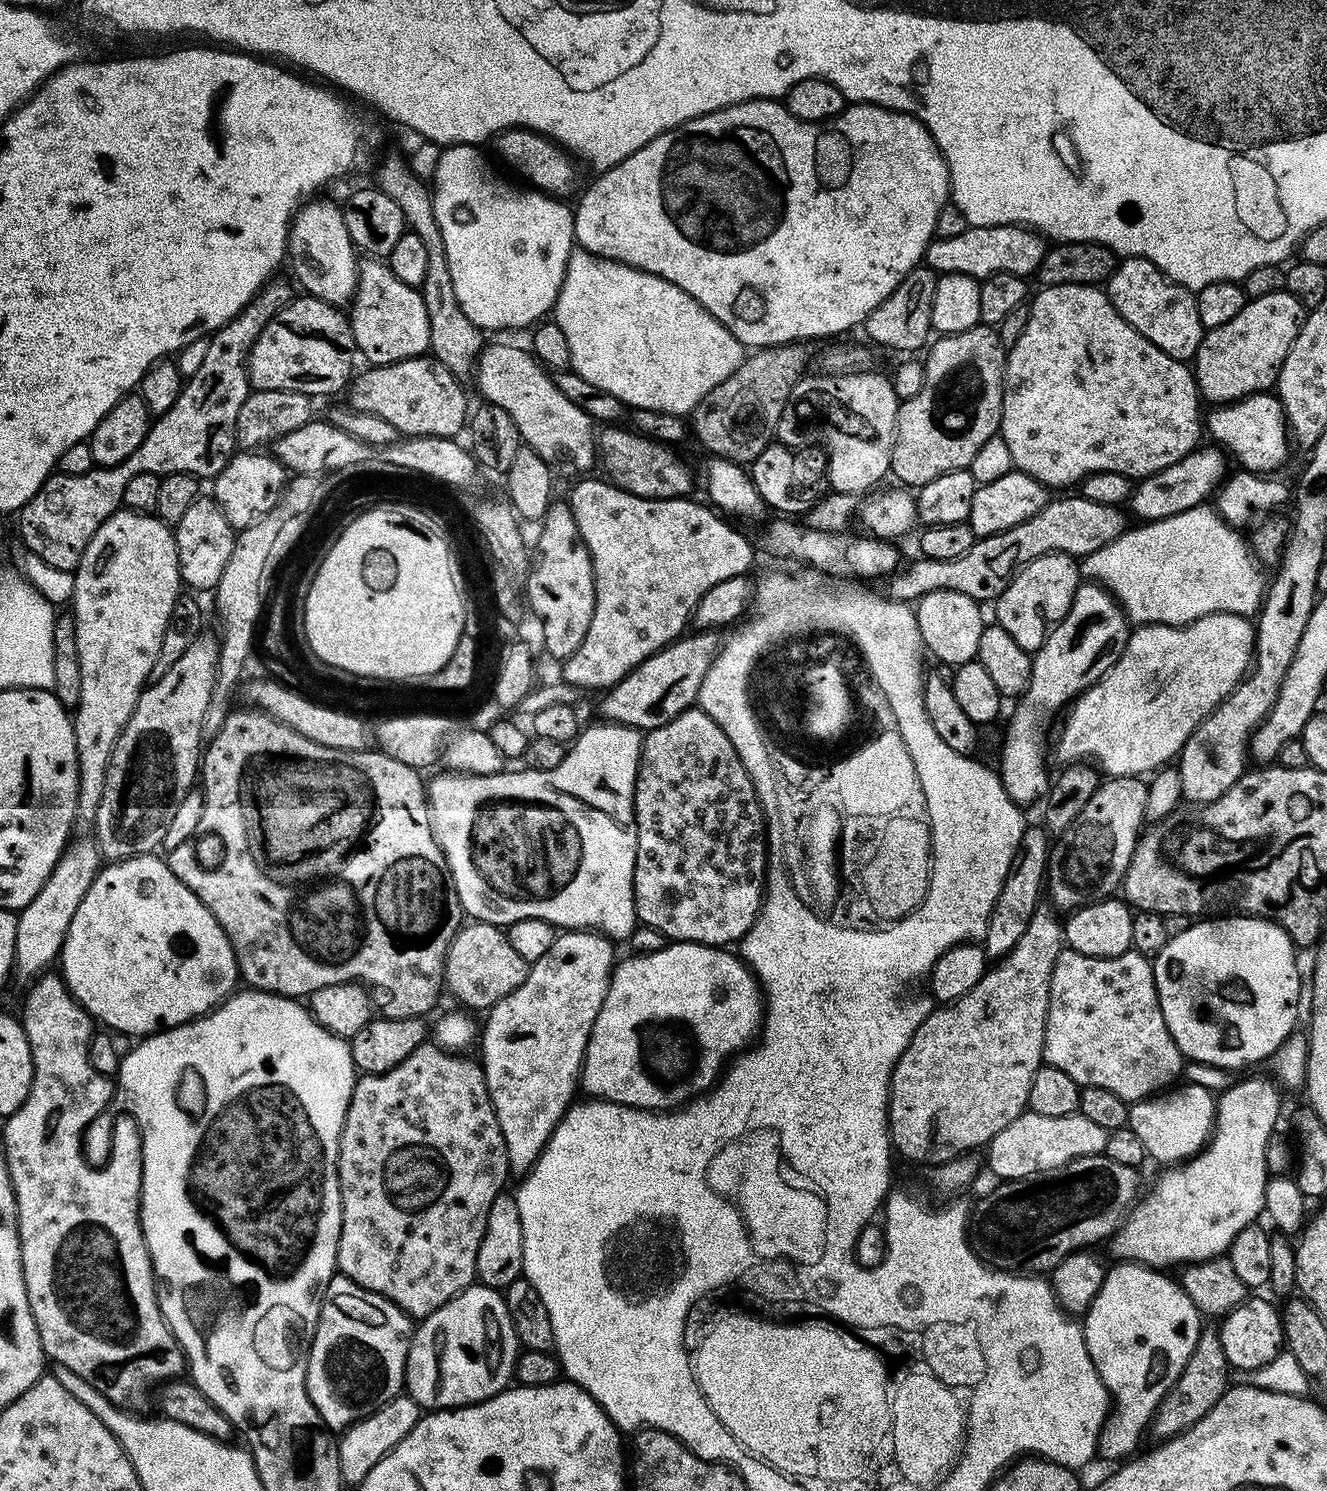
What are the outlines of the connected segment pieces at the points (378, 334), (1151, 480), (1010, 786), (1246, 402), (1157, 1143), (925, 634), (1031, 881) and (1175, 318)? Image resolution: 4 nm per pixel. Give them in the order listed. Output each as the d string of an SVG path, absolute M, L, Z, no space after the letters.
M383 259L359 261L351 308L350 323L356 350L368 359L369 365L397 364L423 357L429 351L430 318L426 318L426 302L421 289L406 286Z
M1201 447L1195 452L1186 454L1186 458L1154 474L1137 479L1130 497L1133 512L1131 515L1133 517L1136 515L1137 521L1151 522L1165 520L1174 514L1182 514L1191 508L1201 507L1202 502L1207 501L1204 499L1207 496L1209 499L1215 493L1226 476L1226 471L1224 472L1225 453L1219 447L1211 447Z
M1095 582L1081 583L1060 623L1052 625L1043 646L1036 649L1031 657L1032 669L1028 687L1022 695L1024 704L1017 706L1016 713L1008 724L1008 733L1004 736L998 780L1004 785L1006 794L1013 804L1027 806L1034 803L1043 792L1045 795L1049 791L1048 760L1044 757L1044 723L1051 718L1055 708L1067 709L1077 696L1082 695L1090 686L1094 686L1094 682L1098 682L1102 674L1106 674L1106 670L1120 655L1120 649L1124 647L1129 635L1129 621L1125 617L1123 608L1116 603L1115 596Z
M1271 391L1256 392L1241 400L1234 400L1230 404L1221 404L1211 409L1212 413L1206 416L1206 432L1213 436L1215 443L1229 457L1237 460L1239 467L1245 472L1257 474L1276 474L1280 467L1288 460L1288 440L1290 441L1290 429L1284 418L1284 407L1280 404L1279 396Z
M1187 1082L1181 1085L1181 1088L1173 1087L1171 1090L1153 1094L1146 1100L1137 1100L1128 1109L1126 1127L1138 1134L1138 1139L1142 1141L1142 1146L1146 1146L1149 1157L1153 1161L1161 1160L1164 1166L1190 1160L1199 1154L1212 1139L1216 1127L1217 1097L1211 1096L1208 1088Z
M931 592L920 597L915 601L914 611L923 647L927 651L929 648L942 663L949 666L977 659L979 639L986 625L986 620L980 617L980 608L977 601L957 592Z
M1032 826L1025 827L1014 866L1004 880L992 917L988 920L988 929L982 938L984 954L989 961L999 960L1010 950L1014 950L1014 946L1018 946L1018 938L1029 935L1031 928L1028 927L1032 924L1032 915L1035 914L1036 907L1040 904L1040 896L1042 900L1042 893L1046 888L1049 851L1050 840L1044 837L1043 830Z
M1129 256L1117 263L1111 278L1106 281L1106 291L1118 314L1122 314L1138 334L1154 342L1158 350L1185 362L1195 357L1206 329L1202 326L1202 318L1198 318L1193 289L1174 283L1167 274L1158 270L1158 266L1154 266L1154 262L1140 256Z

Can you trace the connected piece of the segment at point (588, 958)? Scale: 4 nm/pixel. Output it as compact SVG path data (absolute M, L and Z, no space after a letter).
M561 931L554 946L550 946L550 950L546 950L546 954L529 967L526 982L499 1000L493 1008L487 1009L485 1016L488 1017L484 1020L484 1028L482 1024L478 1045L484 1051L484 1081L506 1142L508 1167L513 1173L527 1173L536 1163L541 1152L547 1148L553 1130L560 1125L560 1119L573 1103L572 1091L582 1080L584 1051L598 1018L598 1010L602 1010L608 983L612 981L612 948L613 941L599 932Z

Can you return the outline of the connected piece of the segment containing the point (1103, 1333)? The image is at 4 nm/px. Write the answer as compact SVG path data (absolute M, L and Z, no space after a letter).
M1120 1262L1117 1268L1107 1269L1104 1282L1098 1294L1092 1299L1088 1311L1083 1313L1082 1327L1084 1341L1090 1358L1096 1363L1098 1374L1106 1386L1111 1403L1114 1407L1110 1412L1110 1424L1120 1432L1101 1431L1098 1441L1098 1452L1108 1460L1127 1457L1137 1451L1136 1443L1140 1435L1152 1423L1152 1417L1164 1395L1176 1384L1182 1374L1190 1354L1194 1354L1196 1343L1202 1331L1202 1317L1199 1310L1190 1302L1190 1298L1175 1279L1172 1280L1163 1271L1149 1268L1135 1262Z

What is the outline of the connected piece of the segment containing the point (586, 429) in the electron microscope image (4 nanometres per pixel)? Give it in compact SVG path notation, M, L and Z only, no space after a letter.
M491 344L481 351L474 365L474 377L483 399L494 406L502 406L502 410L514 418L521 441L543 460L565 460L576 468L595 465L598 460L598 432L592 417L574 406L574 402L558 390L555 379L527 347Z

